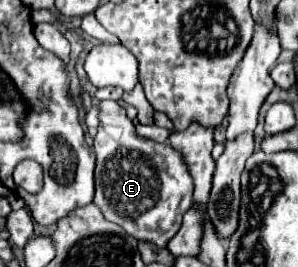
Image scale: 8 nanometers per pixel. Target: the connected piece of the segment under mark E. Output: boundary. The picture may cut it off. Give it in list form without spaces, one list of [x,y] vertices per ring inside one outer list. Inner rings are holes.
[[[99,101],[99,127],[93,143],[97,155],[95,165],[95,205],[107,221],[121,225],[139,241],[165,247],[179,231],[185,211],[191,207],[193,181],[181,155],[169,145],[147,141],[135,133],[133,121],[115,101]],[[189,195],[189,199],[187,199]]]

